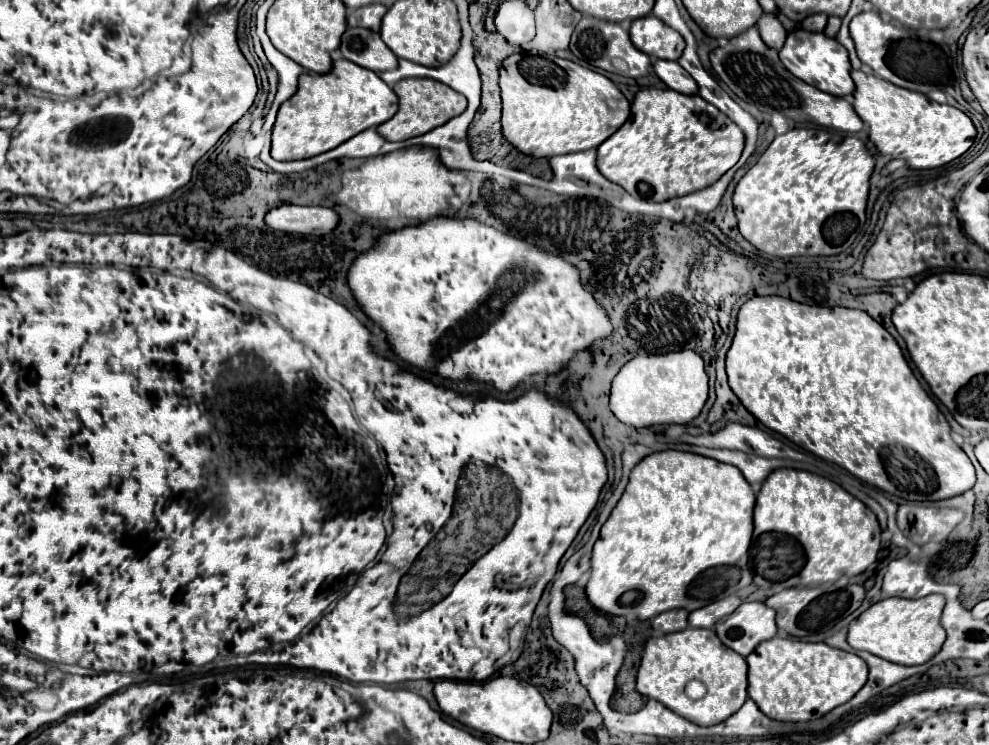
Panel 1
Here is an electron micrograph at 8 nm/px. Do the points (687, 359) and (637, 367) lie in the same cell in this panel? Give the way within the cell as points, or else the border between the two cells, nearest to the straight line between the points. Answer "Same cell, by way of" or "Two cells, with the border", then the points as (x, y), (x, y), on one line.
Same cell, by way of (662, 363)

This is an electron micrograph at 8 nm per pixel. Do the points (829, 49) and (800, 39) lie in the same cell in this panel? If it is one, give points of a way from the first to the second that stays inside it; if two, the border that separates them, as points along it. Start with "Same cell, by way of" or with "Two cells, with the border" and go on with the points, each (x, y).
Same cell, by way of (818, 42)

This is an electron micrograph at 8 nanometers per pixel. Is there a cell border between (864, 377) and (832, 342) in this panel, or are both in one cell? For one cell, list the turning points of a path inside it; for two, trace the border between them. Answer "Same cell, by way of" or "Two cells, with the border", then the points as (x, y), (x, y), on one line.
Same cell, by way of (835, 376)

